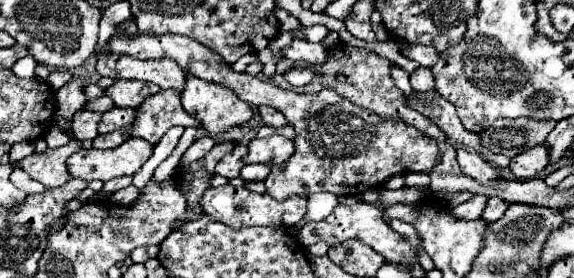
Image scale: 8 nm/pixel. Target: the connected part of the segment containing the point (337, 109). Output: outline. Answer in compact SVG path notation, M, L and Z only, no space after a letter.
M117 29L107 41L105 53L131 55L135 59L171 57L179 63L181 69L205 81L221 83L233 89L243 101L251 105L269 105L281 111L289 125L295 127L295 153L283 165L271 167L271 173L265 179L267 193L277 201L287 201L293 195L309 197L311 193L319 191L331 191L337 195L363 193L365 189L383 185L385 179L393 175L429 173L439 153L437 145L417 129L405 125L403 121L391 123L373 111L355 107L335 89L321 89L319 93L285 91L273 83L233 71L221 61L219 55L215 55L215 51L207 49L191 37L173 33L165 33L165 37L155 37L151 33L125 35L121 29Z

